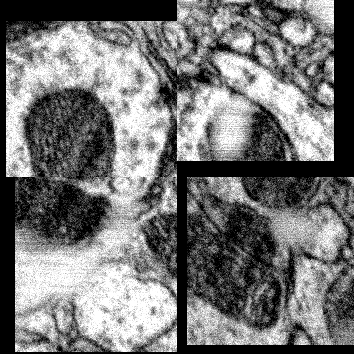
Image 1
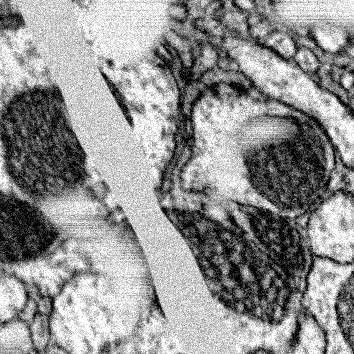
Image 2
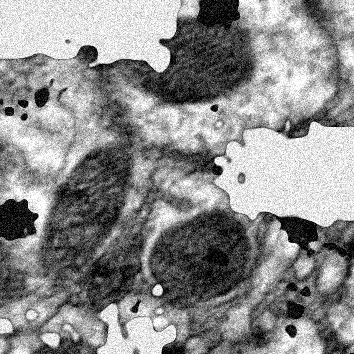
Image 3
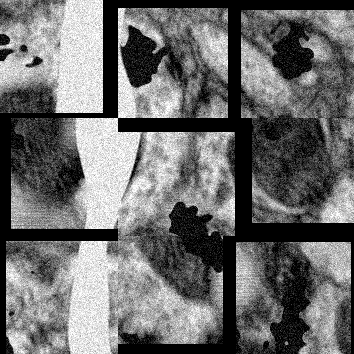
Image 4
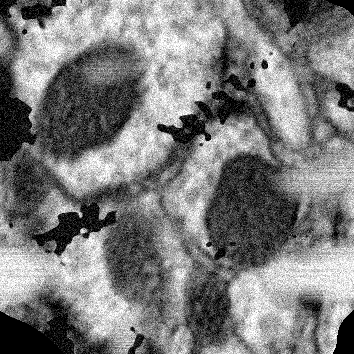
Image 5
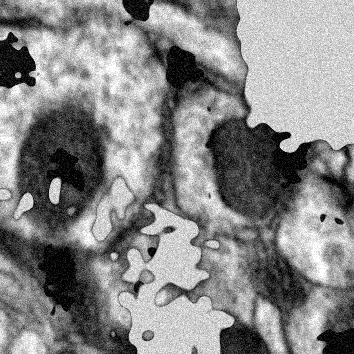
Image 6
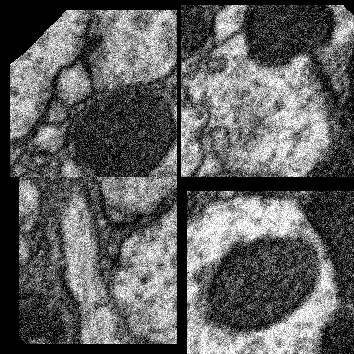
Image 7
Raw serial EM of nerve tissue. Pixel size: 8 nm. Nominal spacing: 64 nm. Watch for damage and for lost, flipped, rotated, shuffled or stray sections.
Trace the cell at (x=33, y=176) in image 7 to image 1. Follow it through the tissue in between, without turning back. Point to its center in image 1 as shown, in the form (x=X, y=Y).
(x=240, y=40)

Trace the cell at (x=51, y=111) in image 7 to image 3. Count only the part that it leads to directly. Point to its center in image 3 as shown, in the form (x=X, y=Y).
(x=197, y=345)

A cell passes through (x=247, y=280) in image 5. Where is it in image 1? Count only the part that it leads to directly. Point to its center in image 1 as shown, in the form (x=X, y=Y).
(x=321, y=233)

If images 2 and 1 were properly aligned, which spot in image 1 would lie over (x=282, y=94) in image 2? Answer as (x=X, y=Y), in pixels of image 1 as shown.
(x=244, y=87)

